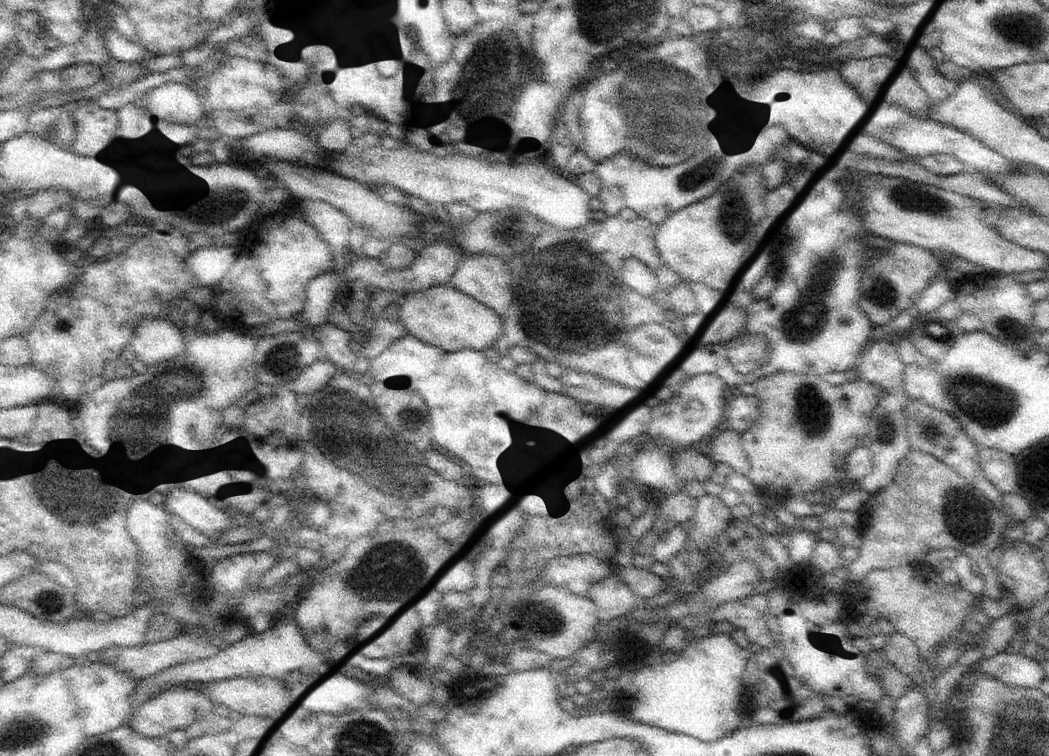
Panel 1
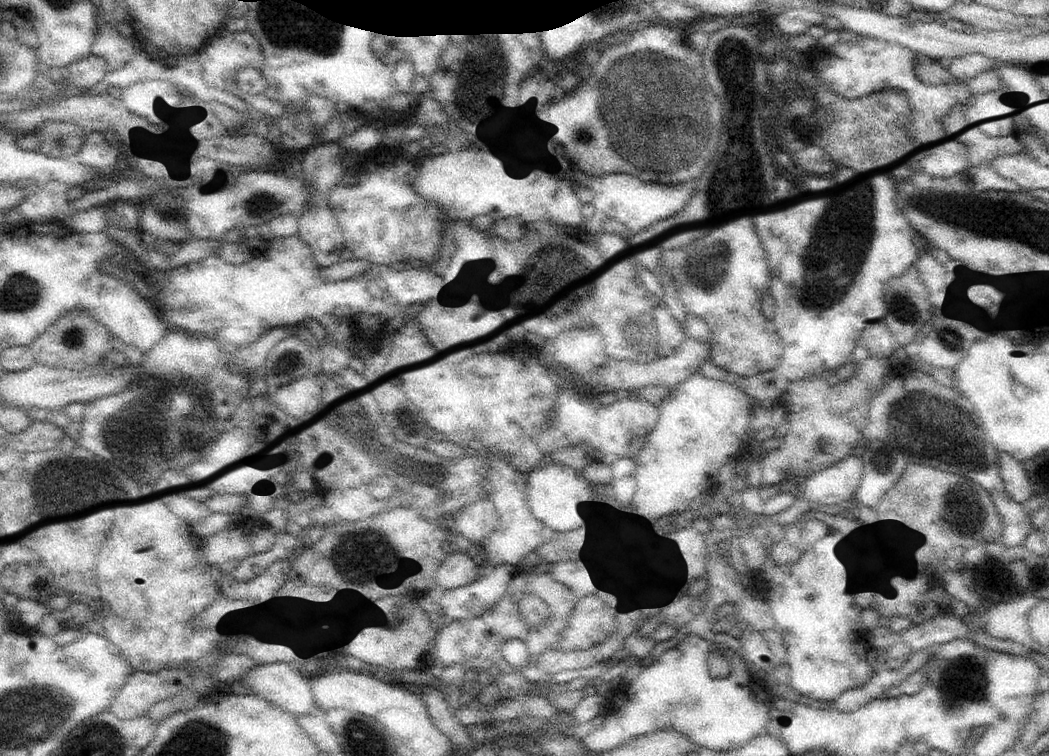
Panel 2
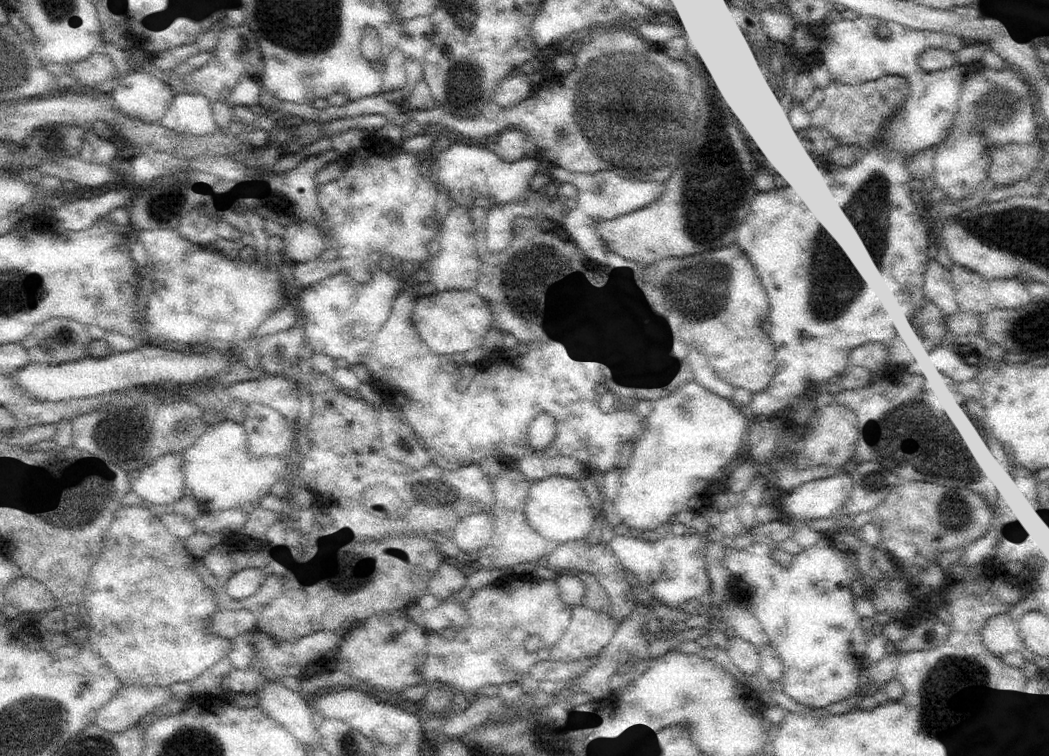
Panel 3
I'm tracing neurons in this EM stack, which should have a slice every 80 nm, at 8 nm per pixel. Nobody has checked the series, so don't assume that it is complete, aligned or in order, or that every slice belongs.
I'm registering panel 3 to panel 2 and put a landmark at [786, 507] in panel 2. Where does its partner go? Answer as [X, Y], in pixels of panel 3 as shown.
[779, 518]

